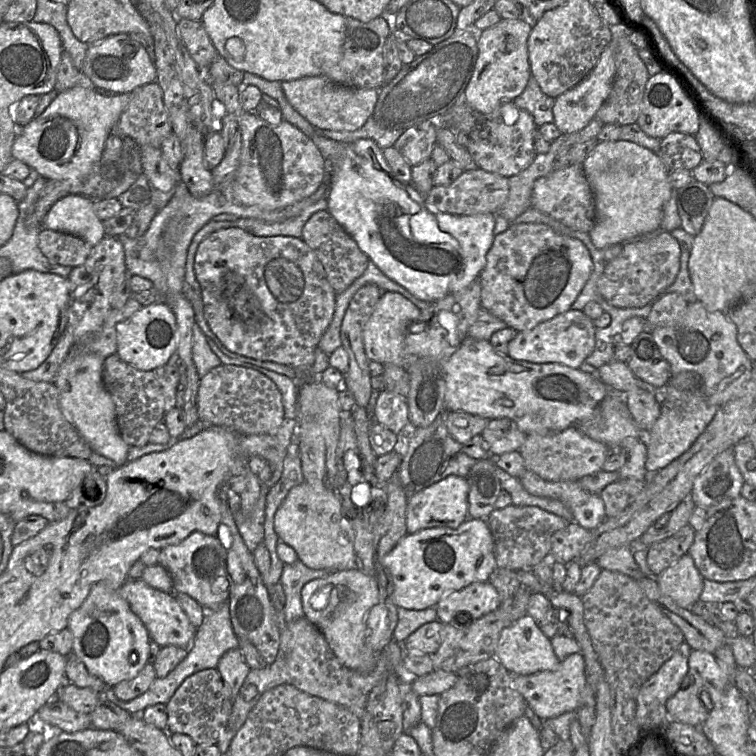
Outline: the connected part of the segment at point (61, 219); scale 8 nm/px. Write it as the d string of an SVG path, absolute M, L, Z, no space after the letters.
M67 195L52 206L44 218L43 228L78 236L95 246L106 235L93 204L94 200L85 195Z

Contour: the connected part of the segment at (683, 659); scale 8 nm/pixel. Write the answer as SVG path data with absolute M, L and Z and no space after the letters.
M684 641L672 657L641 686L636 699L639 727L674 721L666 711L666 702L677 692L687 674L691 651L692 648Z

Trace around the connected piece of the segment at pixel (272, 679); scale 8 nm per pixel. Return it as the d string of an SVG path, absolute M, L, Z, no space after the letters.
M304 616L287 622L286 626L280 631L279 638L280 644L274 663L264 669L251 669L234 701L226 729L220 735L217 743L223 755L229 750L232 739L244 724L261 695L282 684L293 685L307 694L344 706L359 719L362 719L365 714L368 694L363 693L352 684L351 676L356 672L340 663L317 626Z

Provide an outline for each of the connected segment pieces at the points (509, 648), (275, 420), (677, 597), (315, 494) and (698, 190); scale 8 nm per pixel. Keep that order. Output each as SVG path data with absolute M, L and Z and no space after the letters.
M527 614L501 631L494 657L509 673L518 675L556 670L560 663L550 639Z
M221 364L200 378L197 396L199 420L221 426L239 435L272 434L285 419L282 395L264 374L242 366Z
M686 553L656 577L661 593L677 606L692 610L699 601L705 579Z
M305 481L294 486L278 508L274 526L307 567L331 572L357 568L351 524L343 518L342 502L334 490L315 490Z
M694 178L687 185L677 190L681 227L688 234L695 237L700 233L714 198L708 185Z

